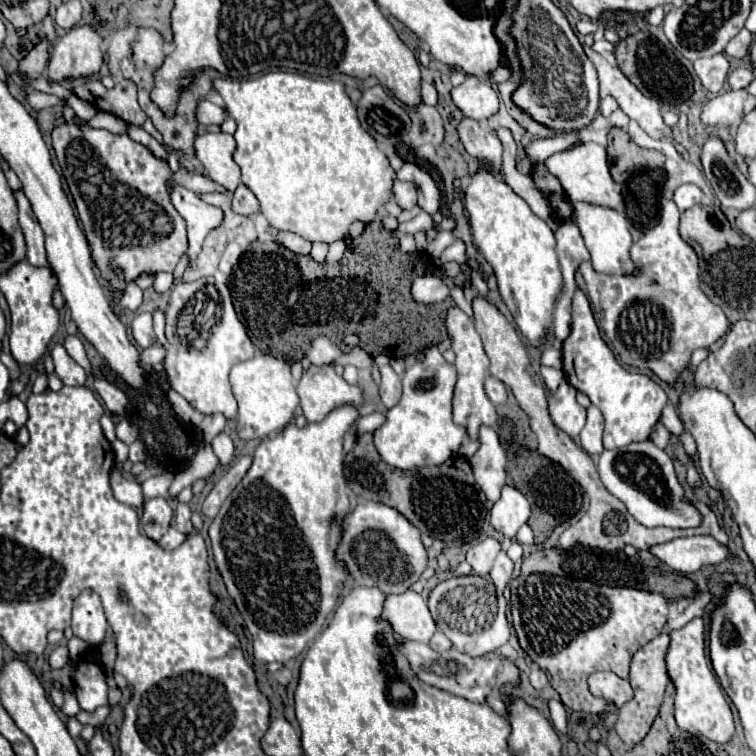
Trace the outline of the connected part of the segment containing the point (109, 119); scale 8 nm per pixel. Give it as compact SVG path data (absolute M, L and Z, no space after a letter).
M97 111L97 115L91 119L91 121L87 121L91 127L95 125L95 127L103 127L103 129L107 129L107 131L111 131L113 135L125 135L127 133L127 123L123 123L123 119L119 119L119 117L115 117L115 115L111 115L111 113L105 113L105 111Z

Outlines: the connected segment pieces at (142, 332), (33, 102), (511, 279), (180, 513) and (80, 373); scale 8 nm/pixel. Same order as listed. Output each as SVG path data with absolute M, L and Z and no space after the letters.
M139 313L133 323L133 337L137 341L137 345L141 347L149 347L155 341L155 333L153 333L153 321L151 321L151 313Z
M31 91L27 99L29 99L29 105L31 105L31 109L33 109L35 113L39 113L39 111L45 109L45 107L53 107L53 105L59 101L55 95L41 93L41 91Z
M479 167L471 175L469 185L465 187L465 209L471 221L473 241L495 271L499 293L511 309L517 329L533 345L541 345L553 323L553 305L563 283L553 231L529 209L525 199L519 197L503 177L493 175L487 167Z
M177 505L177 511L175 511L175 517L177 517L177 527L183 535L189 535L193 531L193 523L191 523L191 511L187 505Z
M61 343L53 345L51 357L55 363L55 373L65 385L69 385L69 387L83 387L85 385L85 381L87 381L85 371L67 355L67 351Z

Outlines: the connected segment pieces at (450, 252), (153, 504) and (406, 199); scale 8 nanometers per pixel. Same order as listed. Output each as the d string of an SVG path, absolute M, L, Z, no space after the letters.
M455 241L451 247L447 247L443 253L441 253L441 257L439 257L439 261L441 263L447 263L447 261L459 261L461 263L461 267L463 269L467 269L467 265L465 265L465 245L461 243L461 241Z
M155 497L155 499L145 501L141 523L143 523L147 537L153 541L161 541L161 537L169 529L171 517L173 517L173 509L163 497Z
M395 179L395 183L393 183L393 195L395 195L395 201L397 201L397 205L401 209L411 209L413 205L417 205L417 191L415 191L413 183Z

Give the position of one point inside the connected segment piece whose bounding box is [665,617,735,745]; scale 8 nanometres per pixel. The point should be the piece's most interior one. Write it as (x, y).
(700, 706)

